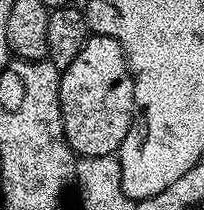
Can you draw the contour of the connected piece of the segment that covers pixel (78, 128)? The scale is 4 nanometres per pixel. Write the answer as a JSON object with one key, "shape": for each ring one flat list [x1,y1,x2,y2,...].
{"shape":[[90,34,79,57,61,73,59,101,63,129,74,155,93,158,120,152,135,118,133,73,120,39]]}

